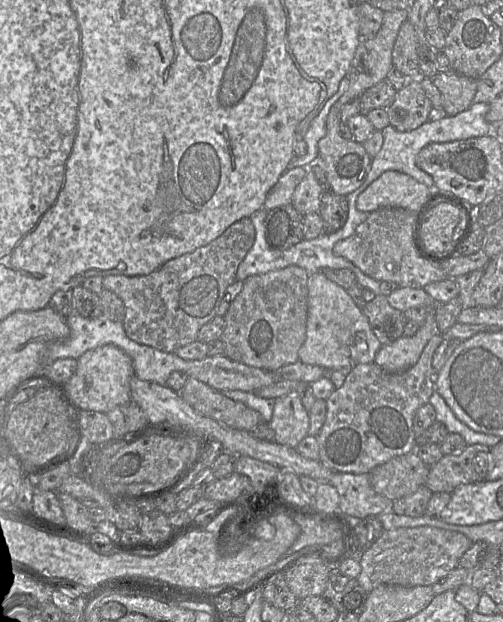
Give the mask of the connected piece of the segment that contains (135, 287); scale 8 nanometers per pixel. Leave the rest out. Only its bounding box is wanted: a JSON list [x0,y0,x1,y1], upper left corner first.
[103,217,254,352]

